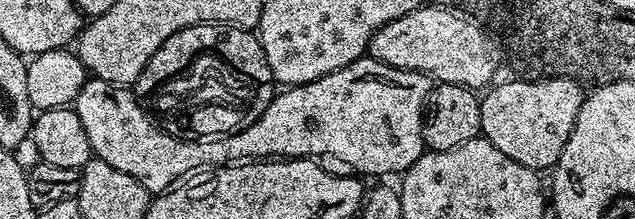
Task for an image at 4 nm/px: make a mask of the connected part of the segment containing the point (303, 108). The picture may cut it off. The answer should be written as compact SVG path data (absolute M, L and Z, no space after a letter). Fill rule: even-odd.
M364 57L337 69L317 81L309 81L300 87L280 90L272 99L269 109L245 129L232 135L212 135L210 137L180 137L163 130L143 109L142 102L126 86L107 83L103 79L88 78L73 102L73 110L81 117L85 133L94 158L129 173L147 191L148 196L166 195L186 175L195 175L206 167L222 169L248 161L267 161L272 157L280 159L301 159L332 155L339 163L344 163L352 172L363 175L395 175L408 171L423 156L423 109L427 106L427 96L431 93L431 76L420 71L397 69L381 61Z

